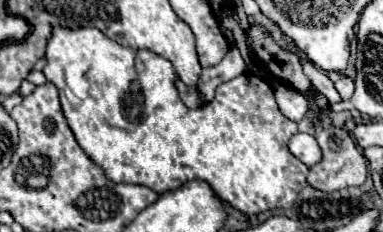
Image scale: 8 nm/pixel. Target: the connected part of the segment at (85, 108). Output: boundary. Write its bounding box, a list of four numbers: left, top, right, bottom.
[44,29,308,215]

